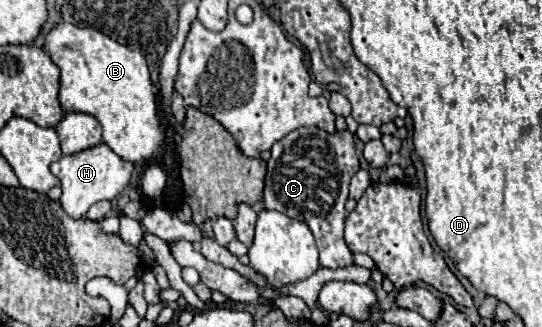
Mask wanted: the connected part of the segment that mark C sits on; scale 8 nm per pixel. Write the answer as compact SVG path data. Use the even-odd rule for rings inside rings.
M298 127L290 131L286 137L282 137L282 141L276 141L270 153L272 157L268 161L268 175L266 175L266 187L264 187L266 209L282 211L288 217L294 217L310 227L316 239L316 247L320 251L322 267L338 269L338 267L352 265L352 253L344 241L344 219L346 219L344 203L348 199L348 183L352 175L356 175L360 169L358 155L354 149L354 135L350 131L326 133L324 129L318 129L318 127Z

